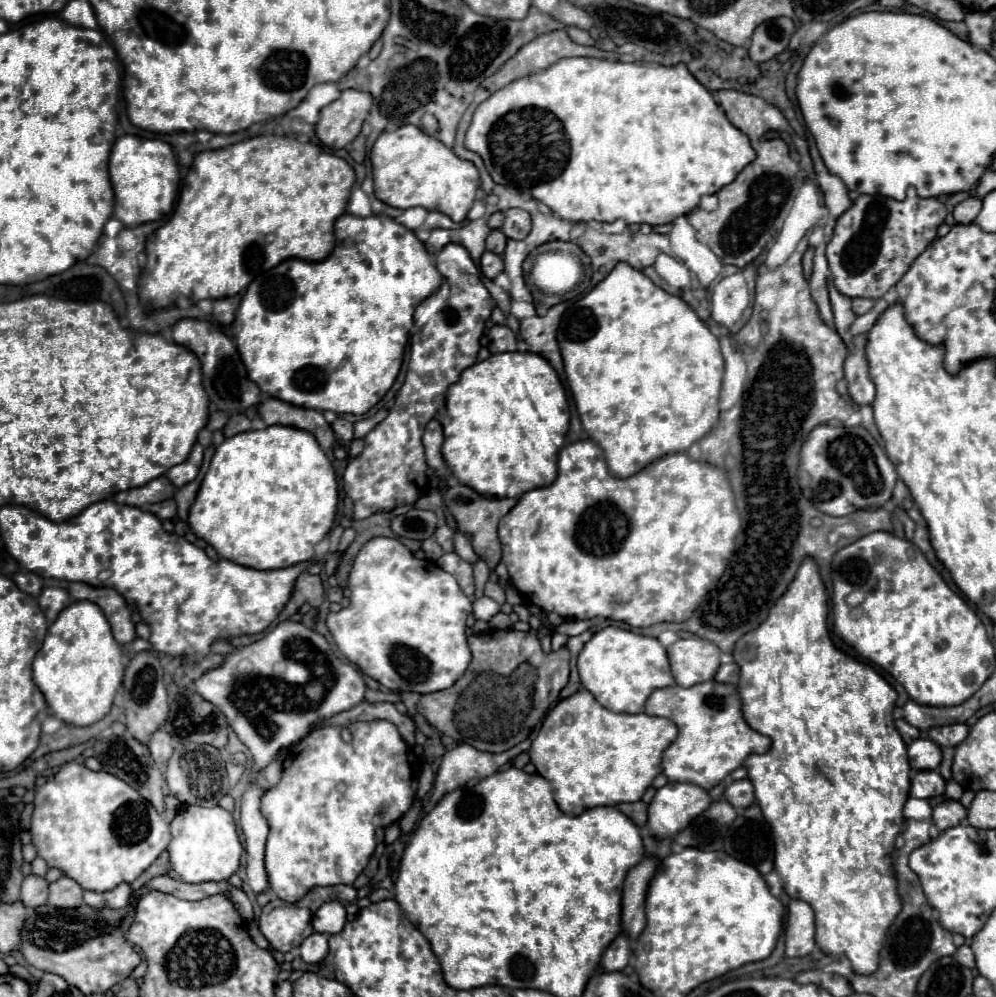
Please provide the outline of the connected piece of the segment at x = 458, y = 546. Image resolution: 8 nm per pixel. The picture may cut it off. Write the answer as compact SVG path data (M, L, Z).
M455 533L455 553L461 557L461 559L465 559L465 561L469 561L471 565L475 565L477 561L479 561L479 557L477 557L477 553L473 551L473 547L471 547L471 543L467 541L467 537L463 535L463 533Z

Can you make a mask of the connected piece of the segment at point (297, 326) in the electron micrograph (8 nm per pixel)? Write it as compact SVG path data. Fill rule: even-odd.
M349 213L341 215L335 223L335 237L337 237L337 245L333 249L333 253L321 261L321 263L305 263L299 259L287 259L281 265L277 265L275 269L267 271L265 275L257 277L245 291L243 301L239 305L237 317L235 321L239 323L239 333L235 337L239 355L245 363L245 369L249 371L249 379L253 379L253 383L257 383L257 387L267 393L269 397L281 399L285 403L293 403L297 407L309 407L309 409L317 409L317 411L333 411L333 413L351 413L351 415L363 415L367 413L373 405L377 405L383 395L391 389L391 385L395 383L401 363L403 363L403 353L409 341L409 331L413 327L413 311L415 307L429 297L431 293L435 293L441 285L441 275L435 267L433 257L427 253L425 245L415 237L413 231L405 229L403 225L395 223L391 217L381 217L381 215L371 215L371 217L353 217Z

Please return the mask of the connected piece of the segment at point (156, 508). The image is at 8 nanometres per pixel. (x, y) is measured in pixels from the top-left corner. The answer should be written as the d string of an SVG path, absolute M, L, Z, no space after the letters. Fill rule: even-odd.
M167 499L167 501L161 501L161 503L149 505L149 511L153 515L157 515L159 519L171 519L177 513L177 503L173 499Z

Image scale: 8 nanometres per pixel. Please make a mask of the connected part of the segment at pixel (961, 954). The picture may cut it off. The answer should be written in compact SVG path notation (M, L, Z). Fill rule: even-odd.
M961 945L961 947L955 951L953 957L955 957L963 967L969 967L969 969L975 967L975 957L973 957L973 951L971 951L969 945Z

